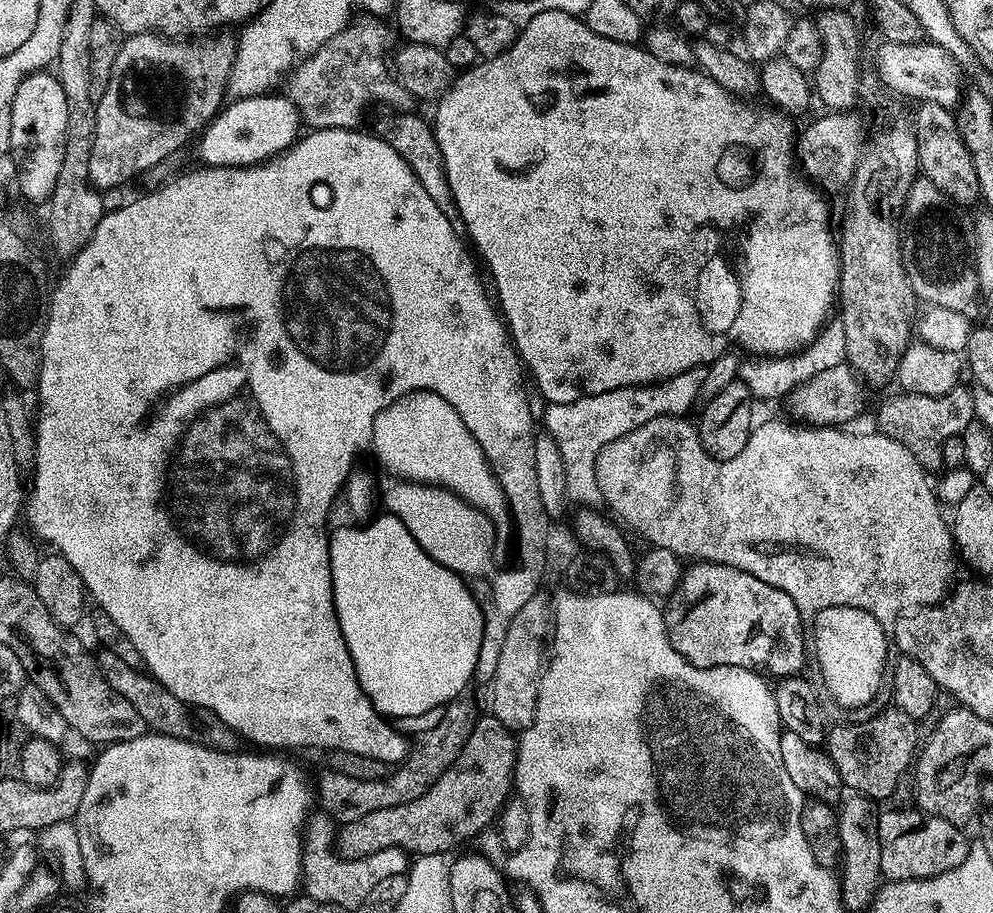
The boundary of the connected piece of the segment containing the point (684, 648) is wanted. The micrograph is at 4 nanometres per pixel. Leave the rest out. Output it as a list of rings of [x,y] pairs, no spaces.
[[[696,562],[691,567],[663,609],[664,628],[682,658],[699,668],[742,666],[775,678],[805,671],[805,621],[790,594],[734,566]]]

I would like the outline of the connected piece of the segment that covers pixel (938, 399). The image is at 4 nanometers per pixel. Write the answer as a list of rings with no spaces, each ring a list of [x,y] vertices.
[[[957,386],[941,396],[923,396],[913,392],[901,391],[900,396],[892,396],[880,408],[876,420],[879,431],[883,435],[894,438],[926,470],[938,470],[944,468],[944,459],[942,458],[942,446],[946,438],[954,438],[956,435],[967,430],[967,426],[974,420],[976,411],[974,410],[973,389],[971,387]]]

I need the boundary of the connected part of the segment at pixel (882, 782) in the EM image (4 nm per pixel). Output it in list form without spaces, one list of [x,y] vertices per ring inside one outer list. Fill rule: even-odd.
[[[895,706],[885,712],[860,720],[857,724],[840,724],[826,732],[826,751],[840,775],[845,789],[881,802],[900,784],[904,771],[911,769],[918,752],[918,724]]]

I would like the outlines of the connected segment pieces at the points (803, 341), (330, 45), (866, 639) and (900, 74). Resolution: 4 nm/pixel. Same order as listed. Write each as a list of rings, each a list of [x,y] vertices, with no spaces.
[[[542,12],[533,15],[528,24],[519,29],[516,41],[508,47],[507,52],[481,59],[472,67],[463,69],[453,79],[444,95],[439,97],[435,105],[437,106],[436,120],[434,119],[436,142],[438,150],[442,152],[446,178],[450,184],[454,202],[458,206],[458,214],[464,223],[464,232],[475,255],[479,257],[482,264],[482,259],[484,259],[484,264],[488,267],[489,274],[492,275],[492,284],[496,287],[494,300],[504,317],[504,323],[508,325],[508,334],[512,338],[517,354],[520,355],[521,365],[526,369],[531,383],[532,380],[536,383],[537,390],[545,396],[548,404],[578,402],[587,396],[602,394],[615,388],[634,388],[637,384],[655,384],[657,380],[665,380],[671,376],[689,372],[692,368],[707,366],[726,351],[731,345],[728,344],[731,340],[738,340],[744,347],[749,348],[748,352],[752,354],[792,354],[815,339],[829,317],[828,311],[832,308],[832,300],[834,304],[838,296],[840,254],[833,229],[831,232],[827,222],[820,220],[820,200],[811,192],[813,189],[811,187],[808,187],[809,189],[792,188],[790,160],[792,158],[793,161],[794,158],[794,132],[792,136],[792,128],[787,124],[787,119],[779,120],[776,116],[759,116],[758,113],[751,112],[748,108],[739,108],[736,104],[739,103],[734,102],[734,97],[727,90],[715,84],[703,72],[693,67],[683,68],[682,66],[670,66],[666,62],[658,62],[658,58],[654,58],[654,54],[650,54],[647,48],[602,38],[579,15],[562,12]]]
[[[372,18],[361,20],[364,20],[361,24],[349,24],[309,56],[287,81],[286,95],[309,129],[356,128],[360,111],[368,100],[375,98],[376,88],[382,87],[384,79],[390,76],[389,69],[388,72],[384,69],[384,28],[380,25],[383,23]]]
[[[827,607],[813,617],[812,624],[814,624],[814,650],[822,680],[829,694],[846,708],[860,708],[870,703],[880,688],[881,672],[888,664],[886,656],[890,642],[885,625],[880,624],[868,611],[856,607]]]
[[[931,42],[919,44],[883,43],[880,50],[880,78],[897,97],[909,96],[913,102],[929,100],[940,106],[955,109],[961,103],[960,80],[962,73],[958,62],[942,50],[942,46]]]

